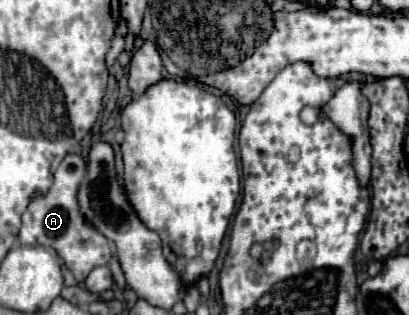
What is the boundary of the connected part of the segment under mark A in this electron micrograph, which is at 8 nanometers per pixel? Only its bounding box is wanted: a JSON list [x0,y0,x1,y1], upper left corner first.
[19,155,111,283]

